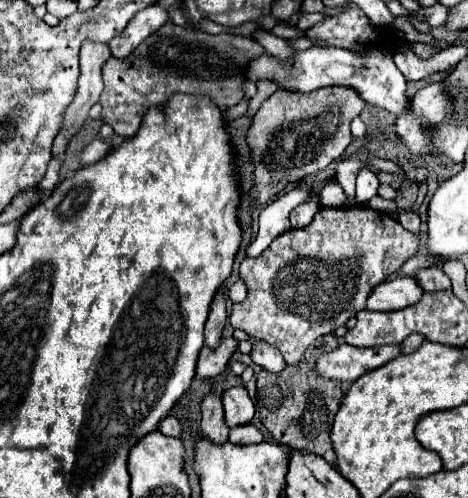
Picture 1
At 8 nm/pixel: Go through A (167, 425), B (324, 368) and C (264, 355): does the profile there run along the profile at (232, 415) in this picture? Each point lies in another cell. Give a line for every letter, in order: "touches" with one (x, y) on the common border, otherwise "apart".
A: apart
B: apart
C: apart

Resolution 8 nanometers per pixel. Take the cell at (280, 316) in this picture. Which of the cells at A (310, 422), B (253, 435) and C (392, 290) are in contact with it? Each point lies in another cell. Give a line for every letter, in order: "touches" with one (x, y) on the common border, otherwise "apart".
A: touches (307, 347)
B: apart
C: touches (375, 286)

